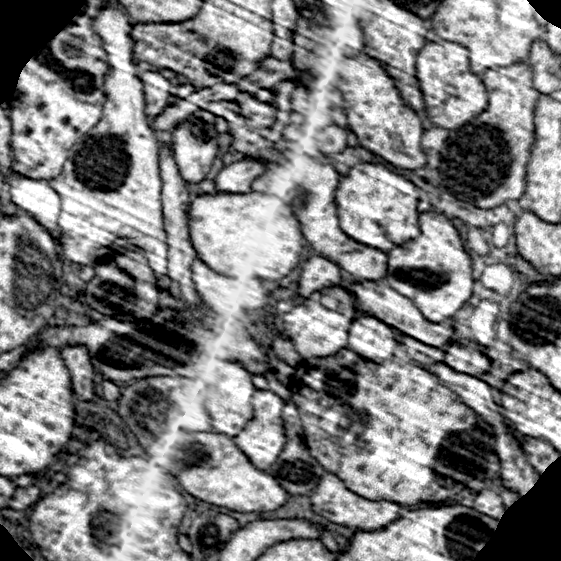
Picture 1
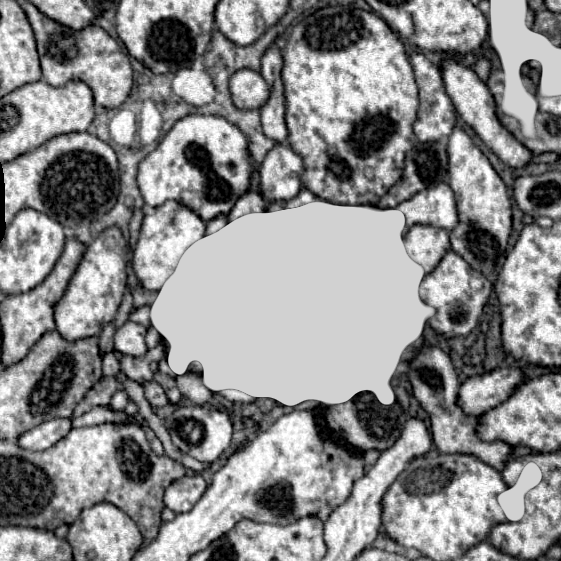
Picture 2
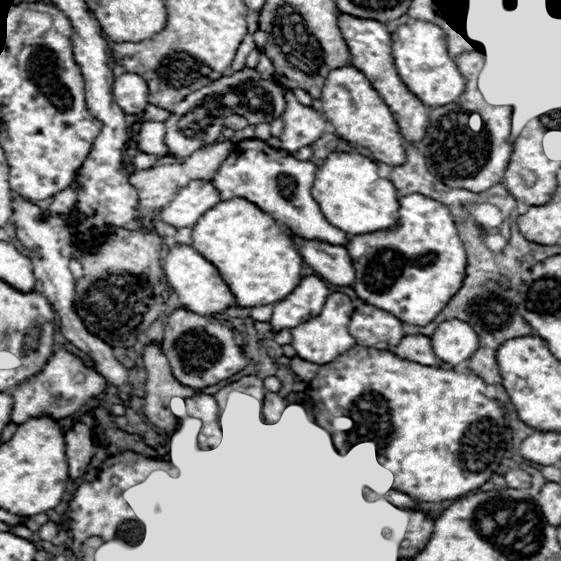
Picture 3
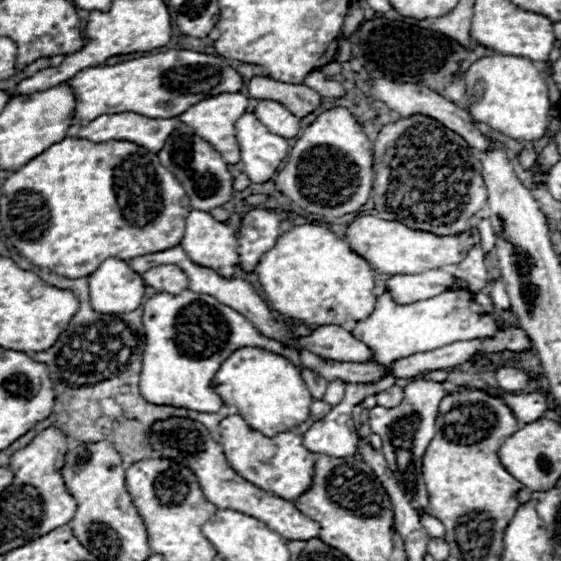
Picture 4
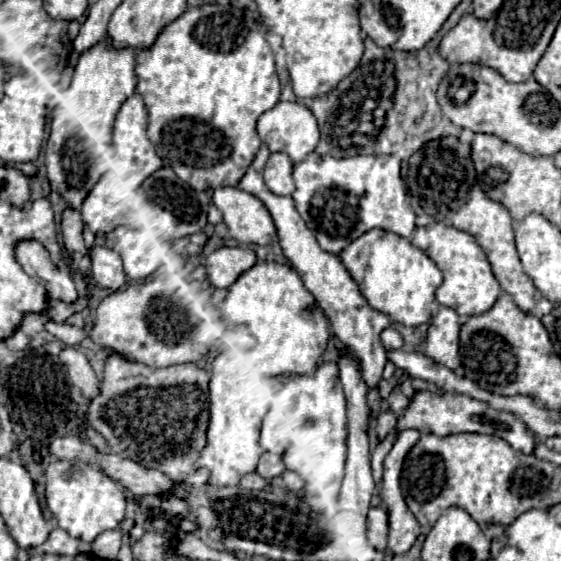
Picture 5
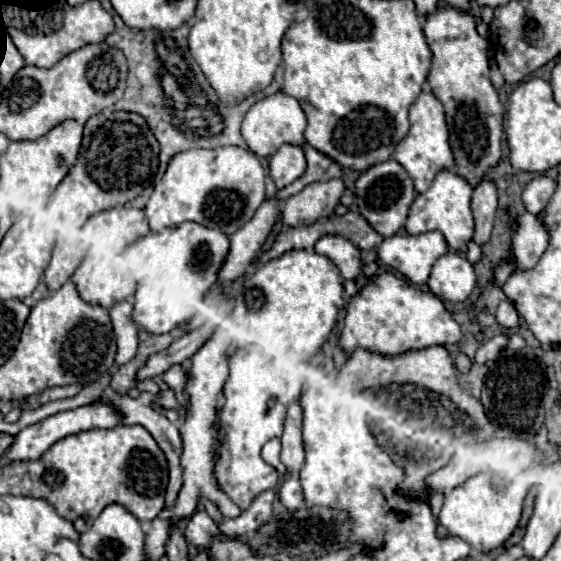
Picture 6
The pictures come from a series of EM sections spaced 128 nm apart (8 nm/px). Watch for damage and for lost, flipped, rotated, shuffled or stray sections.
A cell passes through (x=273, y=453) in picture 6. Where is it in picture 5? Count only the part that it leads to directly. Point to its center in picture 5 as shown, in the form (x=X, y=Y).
(x=270, y=466)

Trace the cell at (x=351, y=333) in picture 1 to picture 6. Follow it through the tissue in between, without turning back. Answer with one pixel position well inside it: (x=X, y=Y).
(x=289, y=164)

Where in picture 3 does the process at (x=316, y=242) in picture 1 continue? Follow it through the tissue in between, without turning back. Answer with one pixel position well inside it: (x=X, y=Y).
(x=278, y=184)

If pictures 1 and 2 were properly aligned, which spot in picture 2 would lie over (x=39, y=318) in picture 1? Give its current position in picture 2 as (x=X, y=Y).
(x=443, y=459)

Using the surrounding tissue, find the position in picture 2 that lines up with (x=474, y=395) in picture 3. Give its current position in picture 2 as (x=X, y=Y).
(x=294, y=56)

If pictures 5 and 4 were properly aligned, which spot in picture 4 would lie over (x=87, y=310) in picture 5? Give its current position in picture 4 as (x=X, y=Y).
(x=320, y=93)

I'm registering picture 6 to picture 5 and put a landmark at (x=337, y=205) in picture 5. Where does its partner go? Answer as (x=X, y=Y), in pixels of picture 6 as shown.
(x=220, y=195)

